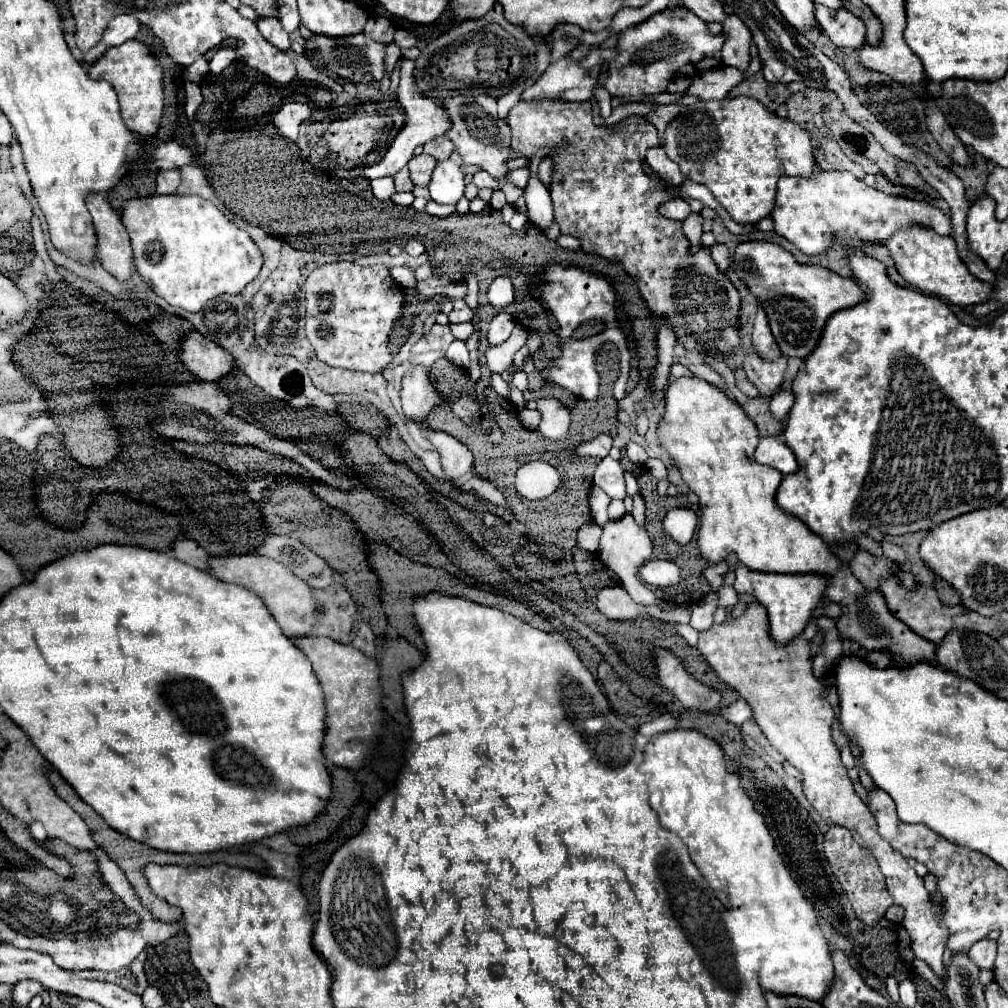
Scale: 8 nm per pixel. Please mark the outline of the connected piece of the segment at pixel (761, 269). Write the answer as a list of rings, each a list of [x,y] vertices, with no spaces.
[[[738,244],[732,268],[764,306],[772,334],[784,356],[808,358],[816,348],[828,318],[842,308],[852,308],[860,304],[860,300],[866,300],[866,292],[854,280],[842,278],[822,266],[798,264],[790,252],[774,244]]]

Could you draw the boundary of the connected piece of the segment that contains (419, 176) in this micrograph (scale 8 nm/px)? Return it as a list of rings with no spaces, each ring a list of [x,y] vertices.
[[[428,154],[414,156],[414,158],[408,162],[412,182],[414,182],[416,186],[428,186],[434,166],[436,166],[436,160],[434,160],[432,156],[428,156]]]

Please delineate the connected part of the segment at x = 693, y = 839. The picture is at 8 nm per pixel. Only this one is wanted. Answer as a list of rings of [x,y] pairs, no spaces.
[[[668,730],[650,738],[642,772],[650,788],[650,806],[656,810],[660,824],[680,836],[680,840],[688,846],[692,862],[708,880],[716,898],[724,904],[726,929],[734,948],[738,954],[756,958],[762,964],[762,988],[778,996],[800,996],[822,1002],[834,980],[834,962],[828,940],[818,924],[812,904],[802,896],[798,884],[792,880],[788,868],[776,852],[764,818],[754,810],[752,800],[744,796],[740,780],[726,770],[720,746],[696,730]]]

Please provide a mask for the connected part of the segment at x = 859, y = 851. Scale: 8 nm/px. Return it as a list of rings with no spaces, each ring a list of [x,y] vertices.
[[[830,826],[830,830],[826,832],[826,838],[824,838],[824,852],[826,852],[826,858],[832,866],[832,872],[834,872],[836,880],[840,882],[848,900],[852,902],[852,908],[854,908],[856,916],[864,924],[876,926],[878,920],[886,916],[886,910],[894,904],[892,896],[886,890],[884,876],[878,870],[876,858],[866,848],[856,844],[856,840],[848,832],[848,828],[842,828],[842,826]]]

